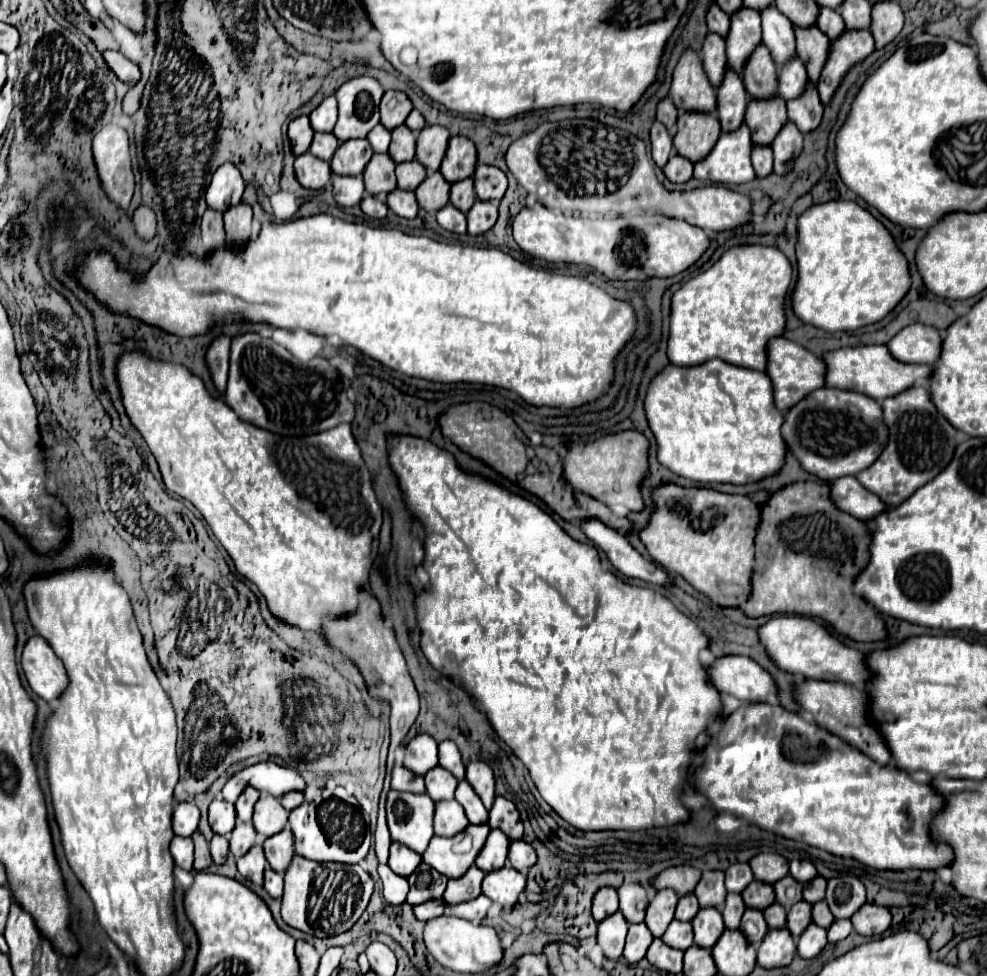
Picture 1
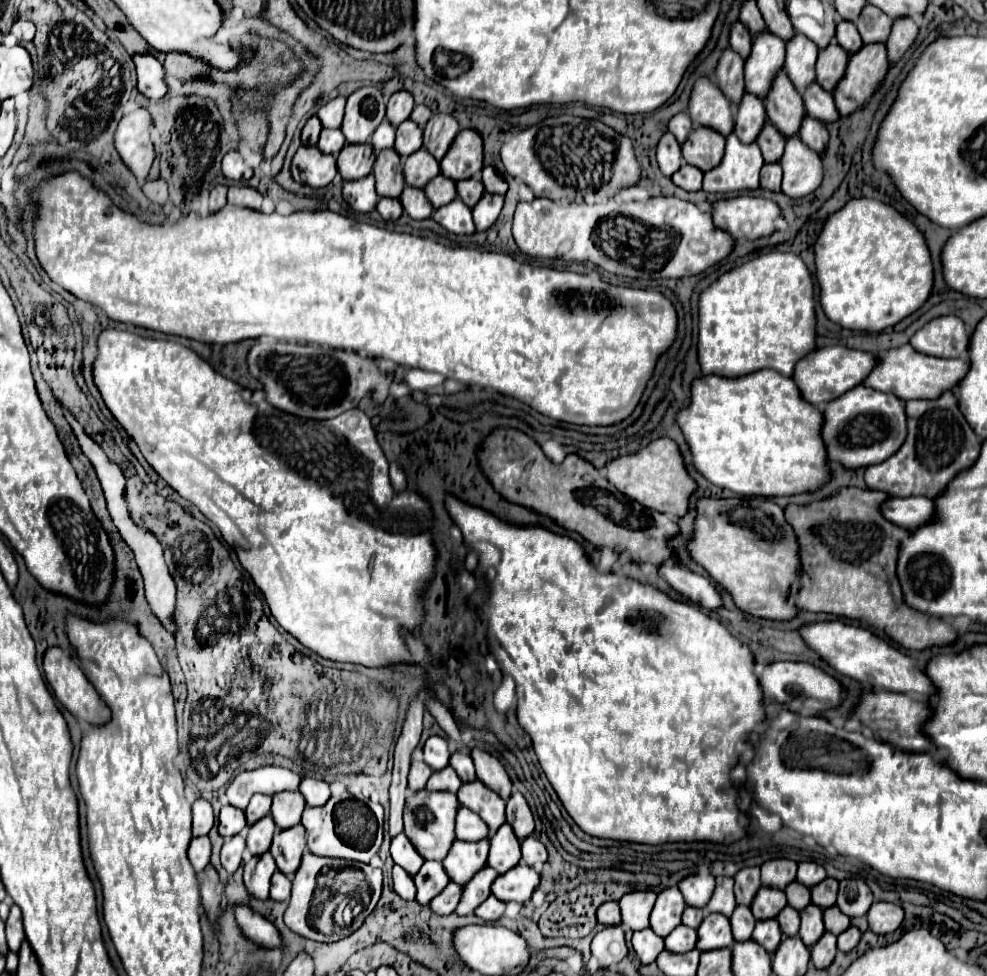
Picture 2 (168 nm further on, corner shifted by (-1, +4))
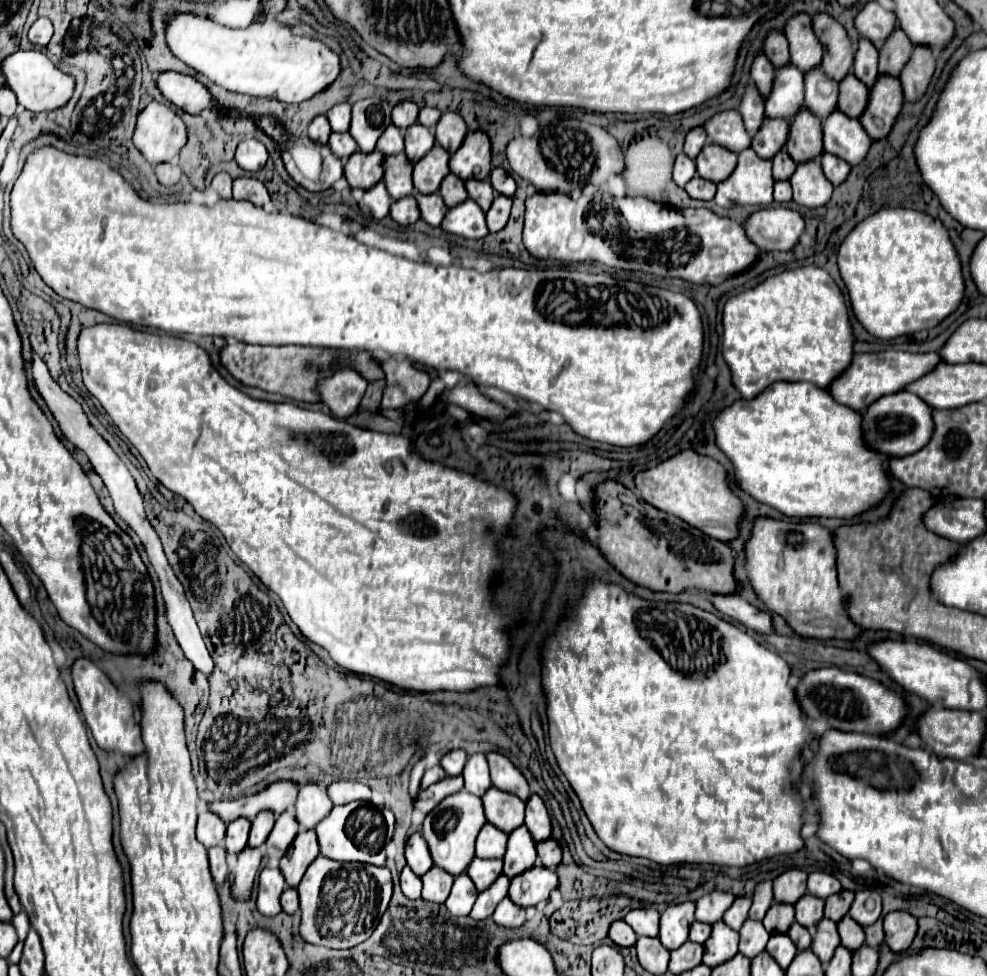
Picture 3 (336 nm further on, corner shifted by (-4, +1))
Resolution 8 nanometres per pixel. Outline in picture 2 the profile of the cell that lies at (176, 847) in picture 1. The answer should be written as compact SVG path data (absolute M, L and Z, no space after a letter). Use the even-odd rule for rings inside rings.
M193 837L191 845L189 845L189 861L199 875L207 869L207 863L211 863L211 841L209 841L209 837Z

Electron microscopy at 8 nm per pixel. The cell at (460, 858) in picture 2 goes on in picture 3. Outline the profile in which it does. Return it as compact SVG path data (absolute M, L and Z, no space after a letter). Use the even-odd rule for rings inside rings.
M474 856L474 860L470 862L470 866L466 868L466 874L472 878L472 882L476 884L478 890L488 888L502 872L502 862L500 860L482 860L478 856Z

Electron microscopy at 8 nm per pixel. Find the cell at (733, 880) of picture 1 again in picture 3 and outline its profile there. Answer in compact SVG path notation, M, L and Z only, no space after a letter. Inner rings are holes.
M764 880L756 886L754 896L752 896L752 906L750 906L750 918L752 920L762 920L766 910L770 908L770 904L774 902L774 894L772 894L772 882Z

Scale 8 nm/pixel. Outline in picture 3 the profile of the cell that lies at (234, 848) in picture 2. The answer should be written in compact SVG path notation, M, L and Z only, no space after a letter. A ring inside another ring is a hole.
M246 846L238 856L236 864L230 870L230 884L232 884L232 894L236 900L246 900L250 898L250 888L252 882L258 874L258 866L262 862L262 852L260 848L250 848Z

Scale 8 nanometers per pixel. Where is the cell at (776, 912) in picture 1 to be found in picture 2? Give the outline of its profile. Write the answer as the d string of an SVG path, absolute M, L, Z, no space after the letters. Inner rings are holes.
M785 907L777 915L777 923L787 937L795 937L799 933L799 913L793 907Z

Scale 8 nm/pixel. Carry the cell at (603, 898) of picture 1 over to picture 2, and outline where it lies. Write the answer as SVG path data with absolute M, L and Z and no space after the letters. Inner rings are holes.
M615 901L603 903L597 911L597 919L603 925L621 925L621 913L619 913L619 905Z

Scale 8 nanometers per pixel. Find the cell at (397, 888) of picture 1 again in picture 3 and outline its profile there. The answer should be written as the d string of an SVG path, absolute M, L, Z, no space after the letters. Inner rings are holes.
M408 866L400 874L400 888L402 888L402 892L404 892L406 898L410 898L410 900L418 900L420 898L422 882L420 882L420 878Z

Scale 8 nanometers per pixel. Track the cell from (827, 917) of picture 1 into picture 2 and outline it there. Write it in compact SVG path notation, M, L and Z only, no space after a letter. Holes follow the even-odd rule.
M837 905L823 911L823 921L825 921L825 929L831 931L833 935L839 935L839 931L847 931L847 927L851 927L851 919L843 915Z

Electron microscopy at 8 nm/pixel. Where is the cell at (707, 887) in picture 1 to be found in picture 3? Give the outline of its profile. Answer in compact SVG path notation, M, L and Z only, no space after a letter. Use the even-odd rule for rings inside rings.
M738 896L732 906L724 912L724 922L732 928L732 930L740 930L742 922L748 918L748 908L750 908L750 898L746 896Z

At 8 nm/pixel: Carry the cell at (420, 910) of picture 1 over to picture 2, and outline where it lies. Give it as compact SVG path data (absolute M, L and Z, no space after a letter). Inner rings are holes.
M451 881L451 883L429 903L429 907L431 907L437 915L449 915L449 913L453 913L455 907L459 905L461 893L463 893L463 885L457 885L457 883Z

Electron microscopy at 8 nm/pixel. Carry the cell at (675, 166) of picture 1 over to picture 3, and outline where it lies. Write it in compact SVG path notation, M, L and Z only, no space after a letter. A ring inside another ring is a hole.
M694 176L694 178L684 186L684 190L686 190L688 196L692 196L692 198L712 200L712 198L714 198L716 184L710 182L710 180L704 180L704 178L700 178L700 176Z

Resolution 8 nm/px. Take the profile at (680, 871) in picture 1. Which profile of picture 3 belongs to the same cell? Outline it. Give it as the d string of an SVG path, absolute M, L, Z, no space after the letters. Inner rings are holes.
M712 890L710 894L704 894L702 898L696 900L696 920L706 922L706 924L714 924L722 920L722 914L726 906L730 906L732 900L734 900L732 892Z

